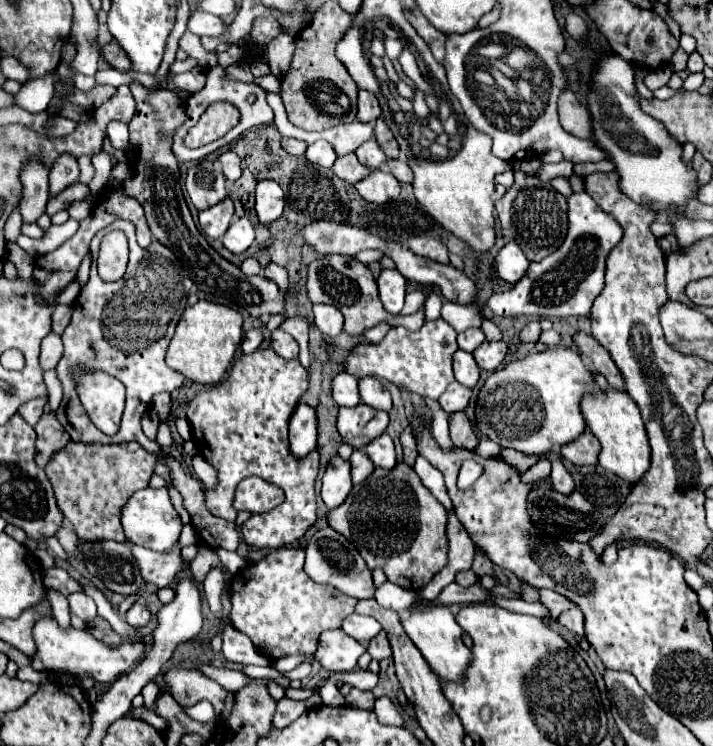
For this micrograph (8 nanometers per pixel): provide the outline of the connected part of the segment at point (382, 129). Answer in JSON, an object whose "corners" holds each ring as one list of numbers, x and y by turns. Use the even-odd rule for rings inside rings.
{"corners":[[382,117,376,121,374,135,376,135,376,141,380,143,380,147,384,149,386,157,388,157,388,159,396,159,396,157,398,157,398,143,396,143,396,139,394,139,392,131,388,129,388,125,384,123,384,119,382,119]]}

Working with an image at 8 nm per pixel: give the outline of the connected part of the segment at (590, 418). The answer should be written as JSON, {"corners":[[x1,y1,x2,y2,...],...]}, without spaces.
{"corners":[[598,391,592,397,590,395,584,397,582,413,584,413,586,421,588,421,590,431,602,443,602,451,600,451,600,457,598,457,600,465,606,471,614,473,616,477,635,485,648,470,651,455,648,435,644,421,640,417,638,405,624,391,608,391,606,395,602,395]]}

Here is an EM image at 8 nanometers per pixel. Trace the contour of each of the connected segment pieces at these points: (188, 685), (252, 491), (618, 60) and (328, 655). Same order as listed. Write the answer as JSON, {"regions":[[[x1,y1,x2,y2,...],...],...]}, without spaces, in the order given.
{"regions":[[[170,669,164,677,166,685,172,691,172,697,182,707,192,707,198,701,206,699,214,705,216,719,228,717,232,713,232,701,236,701,236,695,230,691,224,691,216,681,208,679,200,671,186,671,186,669]],[[248,477,248,479,240,481,240,485,236,489,234,509,266,513,268,509,278,507,282,501,284,501,284,491,280,487,270,485,260,477]],[[608,55,600,61,594,75,594,85,588,93,588,109,592,113,594,141,610,155,620,175,620,189,642,207,664,215,666,205,676,205,684,213,688,197,696,197,696,173,682,161,682,145,674,141,664,125,642,113,638,91,634,85,634,69,618,55]],[[342,629,336,631,324,631,318,641,318,649,314,653,314,659,326,669,326,671,352,671,358,663,358,657,366,651,362,643,348,637]]]}

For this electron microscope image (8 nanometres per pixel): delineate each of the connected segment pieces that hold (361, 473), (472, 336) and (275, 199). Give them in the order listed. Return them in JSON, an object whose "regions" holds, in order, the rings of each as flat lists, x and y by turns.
{"regions":[[[354,449,352,457,350,457,350,465,352,465,352,481,354,481,354,483,364,481,364,479,374,471,372,461,370,461,370,459,366,457,366,453,360,451,360,449]],[[466,329,464,333,458,333,458,347,468,353,472,353,482,341,484,341,482,329]],[[264,179,256,185,256,213,260,223,272,223,282,215,284,191,276,181]]]}

